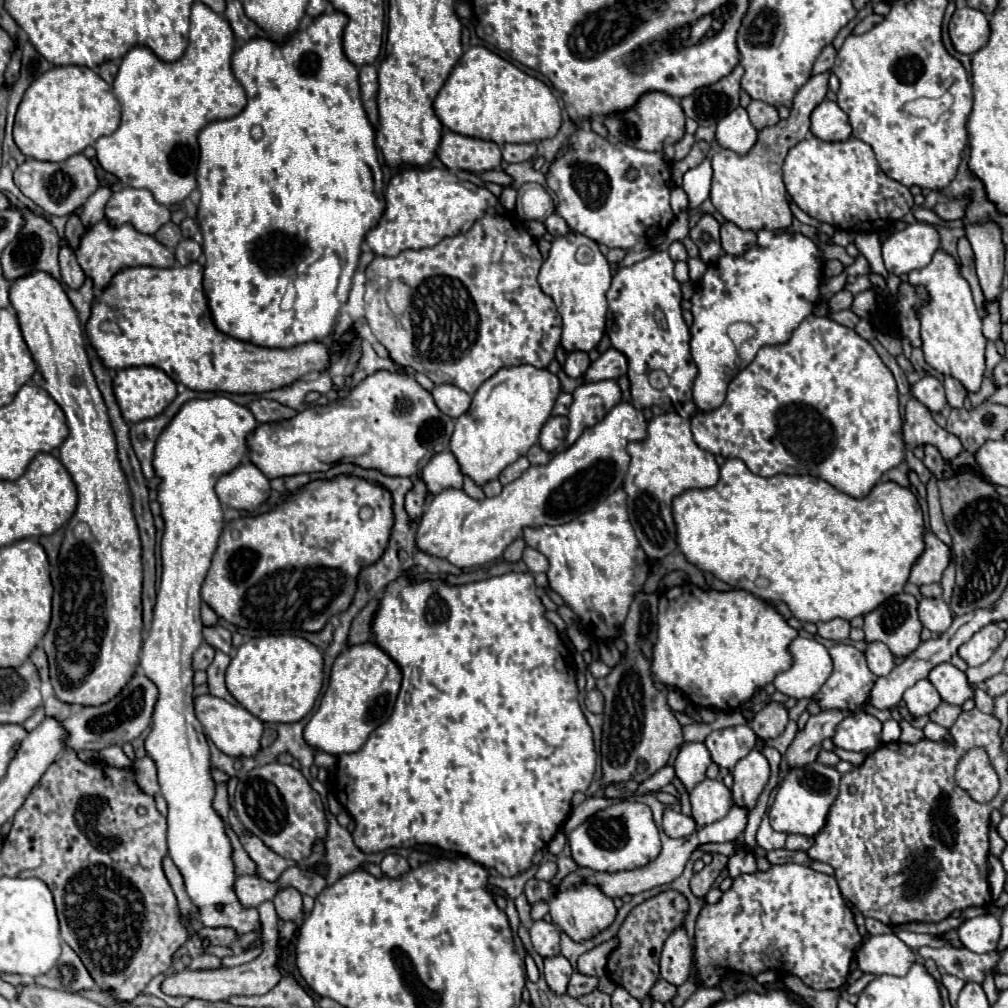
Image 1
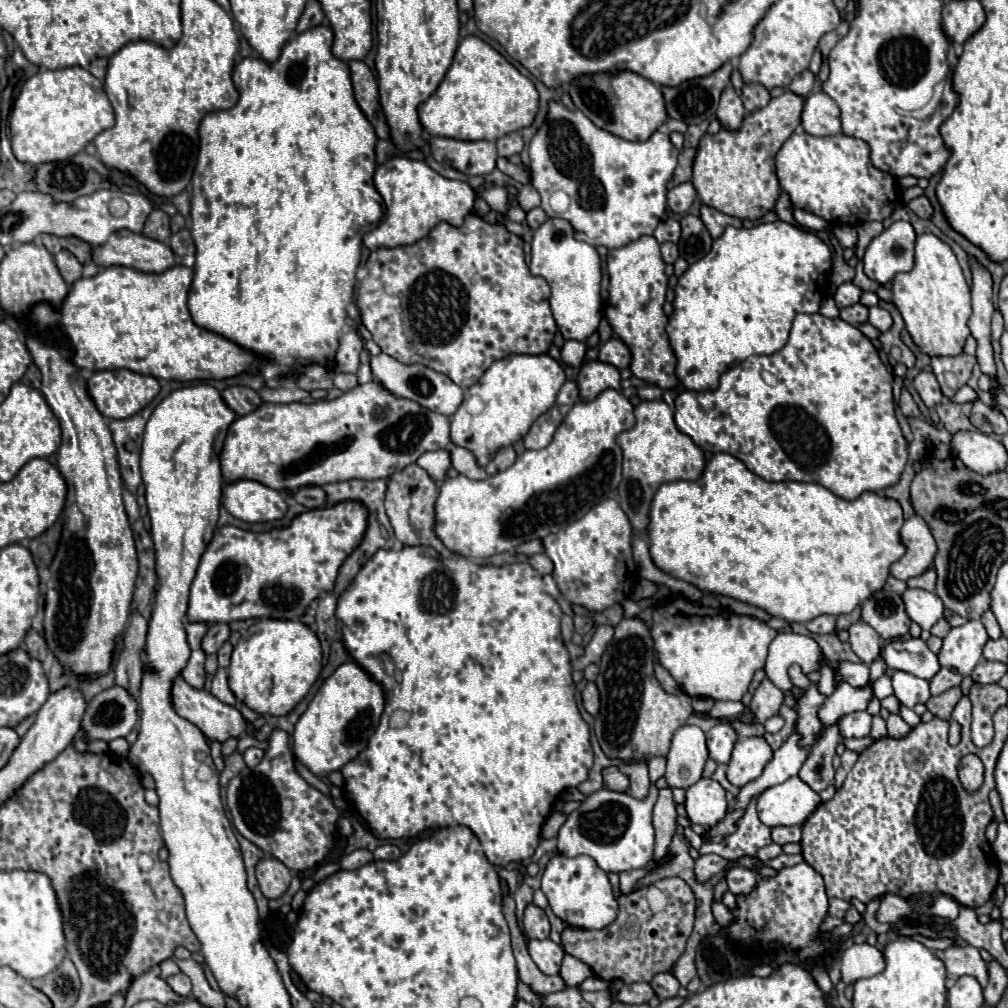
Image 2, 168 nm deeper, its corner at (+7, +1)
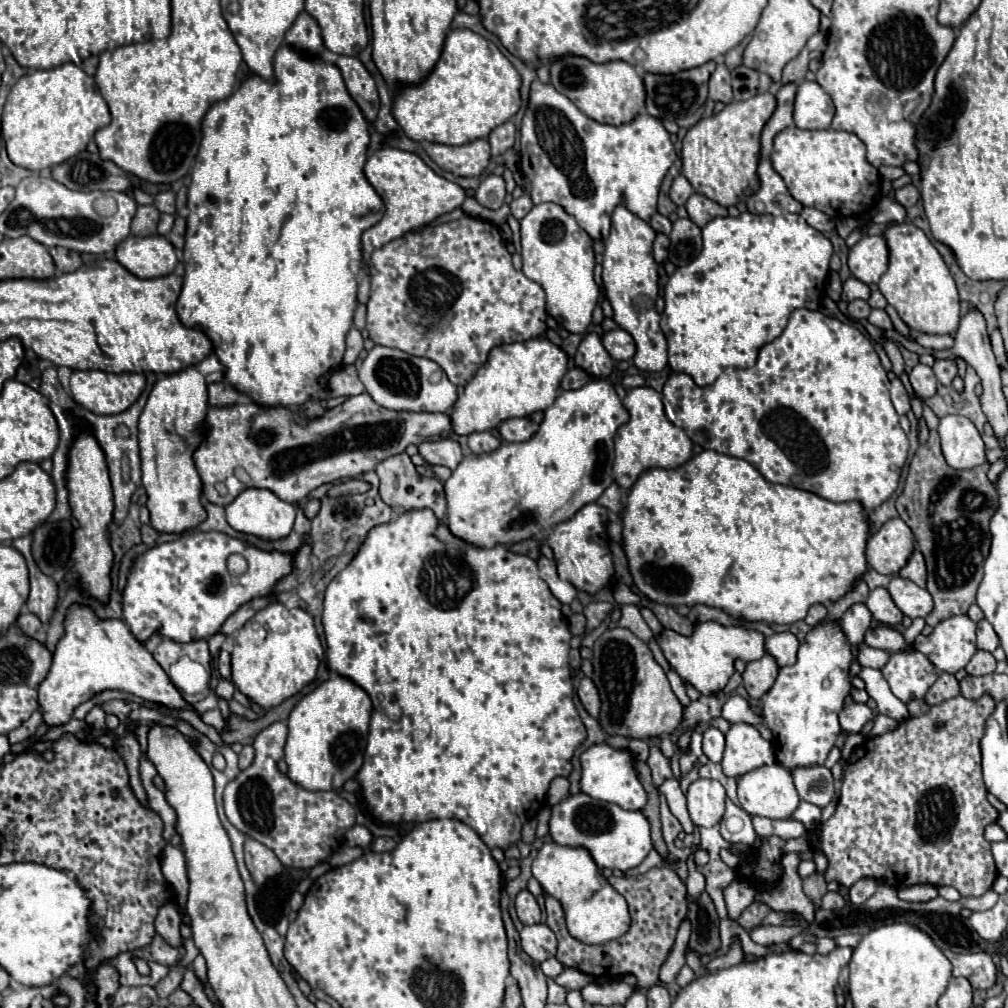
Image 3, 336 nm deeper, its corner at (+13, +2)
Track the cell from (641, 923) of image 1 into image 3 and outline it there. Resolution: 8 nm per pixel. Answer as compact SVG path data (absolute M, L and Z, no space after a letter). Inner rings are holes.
M652 868L646 874L628 876L628 878L610 876L610 884L616 892L620 892L626 898L628 910L630 910L630 916L632 916L632 924L630 924L630 930L624 936L620 936L616 940L610 940L606 944L600 944L600 946L584 944L584 942L578 942L574 936L570 936L570 932L566 930L564 912L562 912L560 902L546 896L546 912L548 912L546 924L550 926L550 930L558 938L556 958L564 966L576 968L584 974L610 976L610 978L634 974L636 980L638 980L638 988L648 990L650 986L654 986L658 982L660 968L666 962L666 958L668 958L668 954L674 946L678 926L686 918L686 906L688 906L686 884L670 868Z

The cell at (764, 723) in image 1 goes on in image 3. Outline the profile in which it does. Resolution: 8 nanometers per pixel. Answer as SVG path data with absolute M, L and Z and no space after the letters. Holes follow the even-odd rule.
M764 654L764 658L746 664L746 672L742 674L744 678L744 688L750 698L760 700L776 682L778 666L772 656Z

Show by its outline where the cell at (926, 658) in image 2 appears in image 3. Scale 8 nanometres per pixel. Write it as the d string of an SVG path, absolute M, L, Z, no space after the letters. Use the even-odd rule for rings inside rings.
M876 626L876 628L868 630L866 638L864 638L864 644L870 646L870 648L884 650L888 654L896 654L896 652L902 652L902 650L912 650L912 646L904 640L904 636L890 626Z

